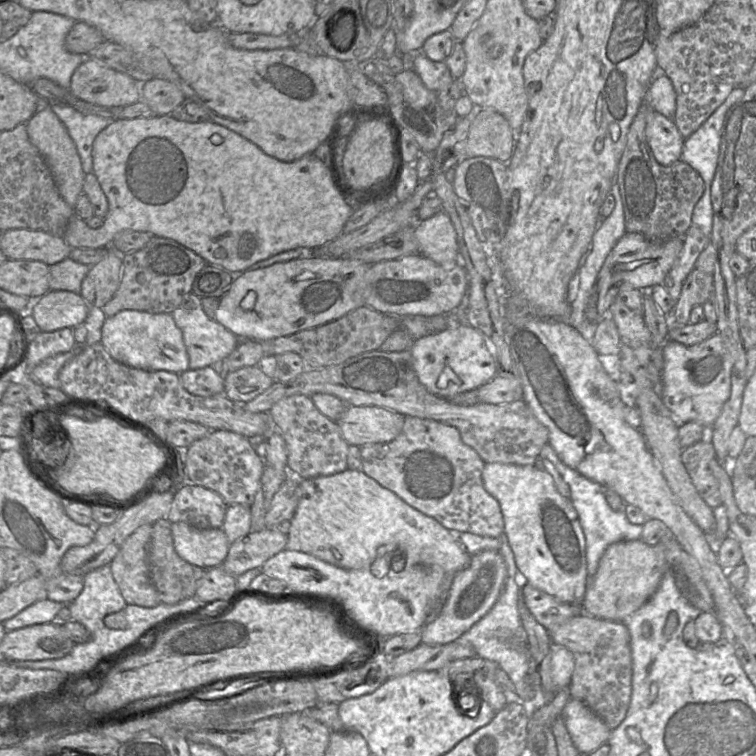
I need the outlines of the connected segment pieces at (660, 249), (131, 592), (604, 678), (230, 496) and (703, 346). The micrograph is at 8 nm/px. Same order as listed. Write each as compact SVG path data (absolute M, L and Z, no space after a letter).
M626 232L611 250L598 274L585 310L586 319L592 324L598 324L608 315L610 305L621 290L648 291L662 284L678 259L683 245L681 237L655 242L638 233Z
M152 525L138 527L122 544L110 563L111 572L124 600L131 605L153 608L160 604L148 566L148 543Z
M583 613L548 632L551 643L566 647L574 656L574 670L569 685L571 698L587 705L610 730L617 728L627 714L632 693L632 656L627 627L623 622L597 619Z
M211 430L209 434L193 442L183 454L185 481L210 489L219 494L227 505L241 504L250 507L259 488L265 461L253 450L248 438L227 430Z
M715 333L692 346L667 340L663 348L663 358L660 396L663 404L677 422L696 421L708 430L720 415L731 392L731 371L734 362L723 338Z

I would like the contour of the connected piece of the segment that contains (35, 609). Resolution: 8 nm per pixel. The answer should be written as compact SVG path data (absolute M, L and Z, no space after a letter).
M49 599L40 600L3 622L3 626L8 632L36 624L50 623L54 621L61 608L62 603Z

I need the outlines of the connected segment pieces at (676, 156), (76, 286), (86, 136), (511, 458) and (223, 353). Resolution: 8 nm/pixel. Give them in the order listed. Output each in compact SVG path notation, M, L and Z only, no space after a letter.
M651 111L645 132L650 149L659 164L669 166L681 158L685 139L674 120Z
M70 258L49 266L49 289L80 293L81 283L90 266L73 261Z
M48 105L67 129L80 157L85 174L93 172L92 147L96 136L111 122L97 115L84 115L66 105Z
M409 349L398 352L374 350L354 356L345 362L325 368L306 369L287 382L275 381L267 390L243 404L253 413L268 412L283 398L292 395L330 394L351 406L378 406L403 416L430 419L456 428L461 440L473 448L484 463L519 466L534 465L549 433L522 400L506 404L478 402L462 405L431 394L418 380Z
M193 292L186 296L181 305L172 312L172 316L183 333L190 369L212 367L215 364L220 364L241 341L231 331L205 314L201 306L201 298Z

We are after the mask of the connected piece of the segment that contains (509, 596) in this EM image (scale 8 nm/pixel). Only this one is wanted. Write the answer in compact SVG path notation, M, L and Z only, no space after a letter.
M462 532L462 533L455 533L459 542L461 543L461 545L464 547L464 549L472 556L472 555L475 555L481 551L484 551L484 550L498 550L504 560L504 563L505 563L505 566L506 566L506 577L505 577L505 581L504 581L504 585L503 585L503 589L502 589L502 592L497 600L497 602L495 603L495 605L491 608L491 610L483 617L481 618L479 621L477 621L468 631L466 631L465 633L463 633L460 637L458 637L456 640L457 643L460 643L460 644L464 644L466 646L471 646L474 651L475 651L475 654L476 656L478 657L481 657L483 659L486 659L486 660L489 660L489 661L492 661L494 663L497 664L497 667L501 668L510 678L510 680L512 681L512 683L514 684L515 686L515 694L514 694L514 698L527 704L530 708L531 708L531 715L532 715L532 709L537 709L539 707L541 707L543 704L545 704L547 701L548 701L548 698L545 697L543 691L540 689L540 686L539 686L539 669L536 671L532 665L532 661L530 659L530 656L529 656L529 649L528 649L528 644L527 644L527 636L524 632L524 629L523 629L523 626L522 626L522 622L520 620L520 617L519 617L519 614L518 614L518 609L517 609L517 603L518 603L518 599L519 599L519 589L520 589L520 586L521 586L521 581L520 581L520 574L517 570L517 567L516 567L516 564L515 564L515 560L514 560L514 555L513 555L513 552L509 546L509 543L508 543L508 539L506 537L506 535L503 533L499 538L491 538L491 537L486 537L486 536L479 536L479 535L476 535L476 534L472 534L472 533L467 533L467 532Z

